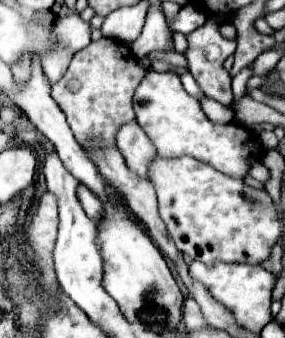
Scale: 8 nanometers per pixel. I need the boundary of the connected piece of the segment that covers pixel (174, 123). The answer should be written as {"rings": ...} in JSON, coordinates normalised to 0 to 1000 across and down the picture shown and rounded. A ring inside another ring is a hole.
{"rings":[[[519,210],[477,263],[470,334],[484,370],[512,388],[512,399],[540,423],[554,464],[611,470],[611,464],[667,459],[695,476],[744,488],[772,512],[849,530],[870,512],[877,482],[912,470],[919,459],[919,435],[912,423],[898,423],[898,399],[863,376],[842,376],[835,393],[835,370],[814,364],[744,370],[723,352],[702,299],[688,299],[646,269],[632,228],[618,216]]]}

